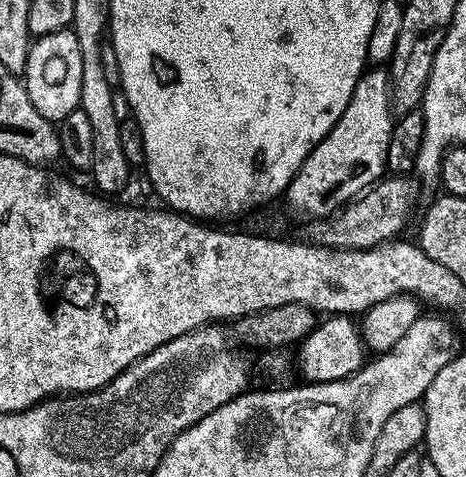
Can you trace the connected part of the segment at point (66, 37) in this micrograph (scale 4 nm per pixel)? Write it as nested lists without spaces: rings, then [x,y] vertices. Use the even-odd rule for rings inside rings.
[[[70,27],[32,39],[27,52],[27,65],[21,76],[27,87],[29,102],[37,106],[37,114],[41,114],[41,118],[63,122],[79,108],[82,65],[81,46],[77,42],[77,34]]]

